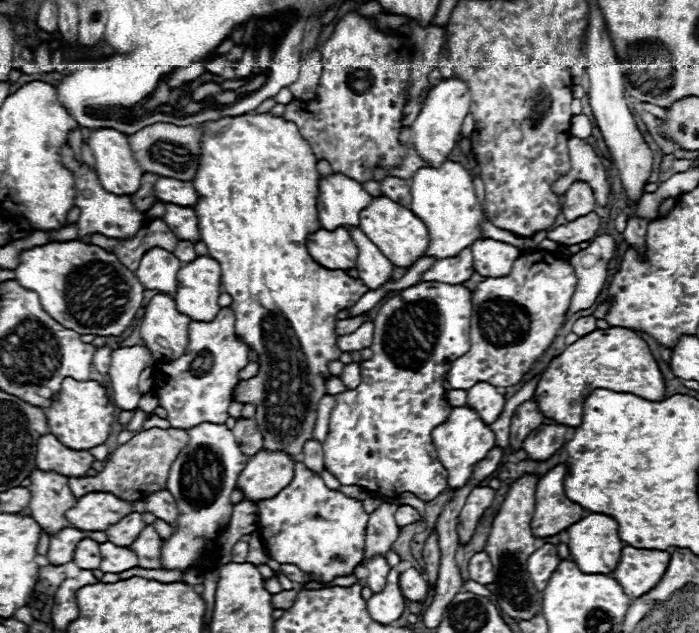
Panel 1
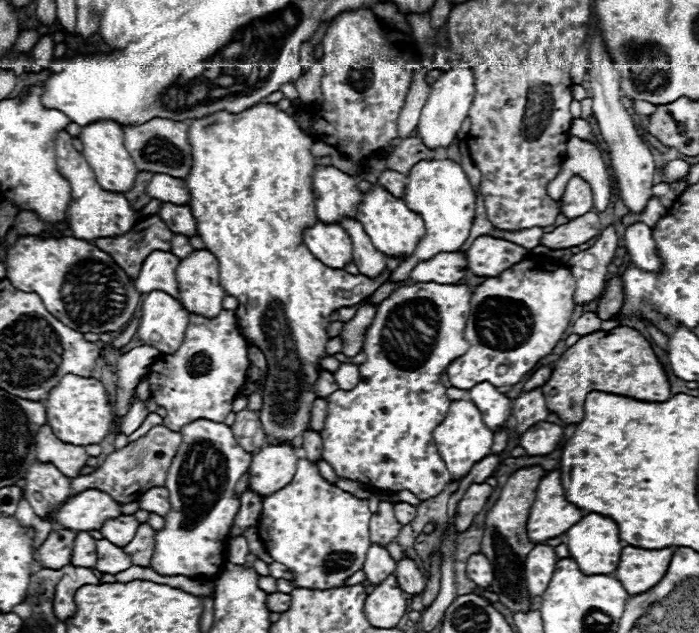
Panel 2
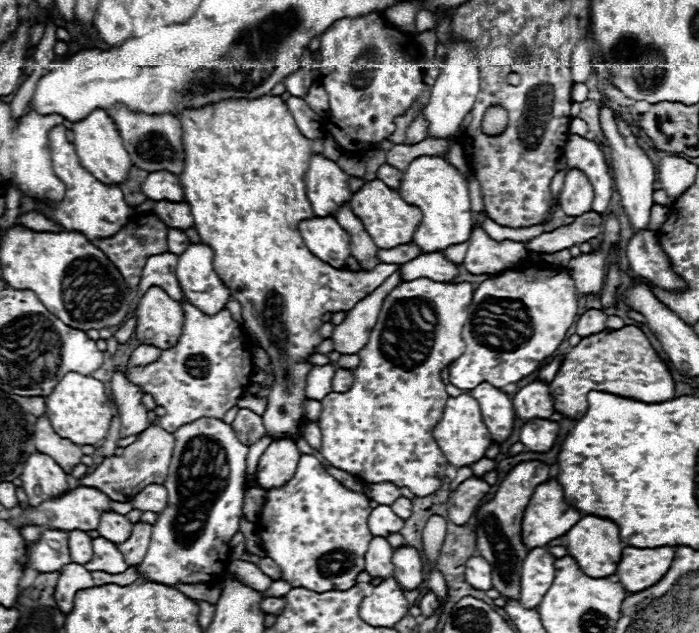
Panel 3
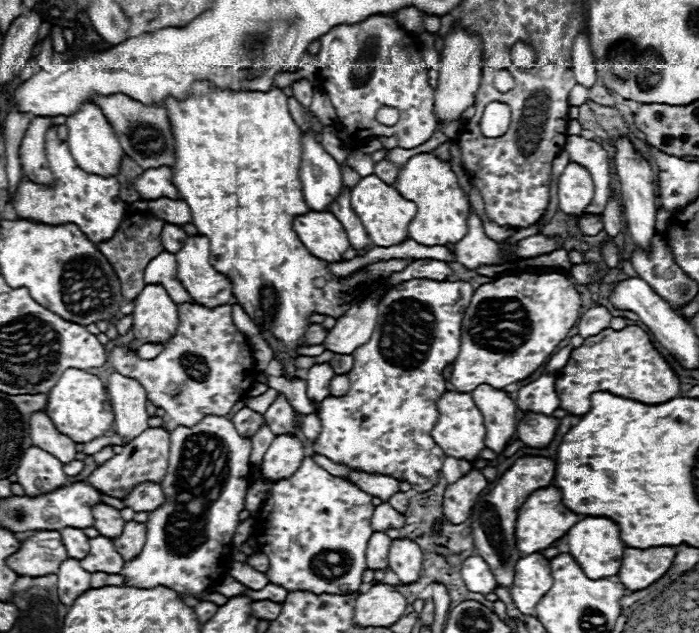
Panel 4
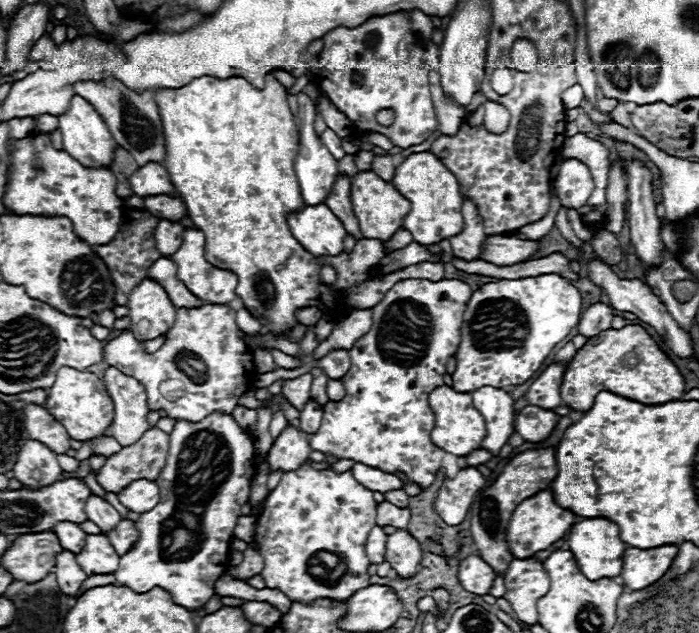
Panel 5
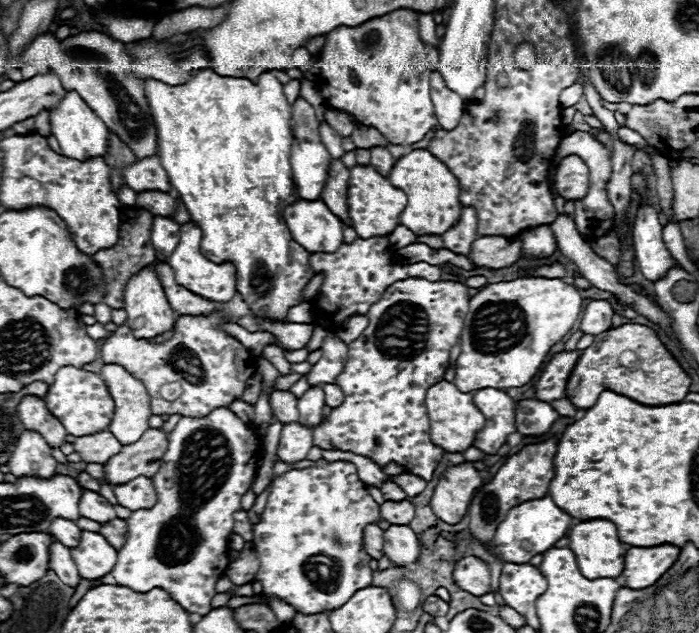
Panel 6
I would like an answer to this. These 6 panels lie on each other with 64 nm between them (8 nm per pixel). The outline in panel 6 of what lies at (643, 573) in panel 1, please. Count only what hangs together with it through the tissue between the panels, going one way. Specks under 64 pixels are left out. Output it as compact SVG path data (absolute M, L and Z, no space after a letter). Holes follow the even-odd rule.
M662 544L654 548L630 548L624 554L626 586L632 590L652 586L678 558L680 548L672 544Z

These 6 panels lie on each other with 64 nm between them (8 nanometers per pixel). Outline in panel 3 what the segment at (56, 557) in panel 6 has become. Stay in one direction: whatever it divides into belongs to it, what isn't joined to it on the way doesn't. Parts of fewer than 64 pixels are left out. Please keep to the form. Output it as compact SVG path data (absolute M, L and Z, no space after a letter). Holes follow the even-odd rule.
M70 562L70 564L62 566L60 578L58 578L58 584L56 584L56 592L54 592L58 608L64 614L68 614L74 608L74 594L78 590L84 590L84 588L90 588L90 586L94 586L94 580L82 564Z

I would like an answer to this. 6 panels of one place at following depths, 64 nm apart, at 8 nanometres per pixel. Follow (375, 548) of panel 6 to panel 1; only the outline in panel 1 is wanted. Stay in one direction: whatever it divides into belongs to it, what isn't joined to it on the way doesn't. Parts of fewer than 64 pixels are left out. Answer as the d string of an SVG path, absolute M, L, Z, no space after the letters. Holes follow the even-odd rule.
M376 556L376 558L372 558L368 564L366 564L366 568L368 568L368 586L372 588L372 592L376 594L378 590L382 590L382 586L386 586L386 576L388 576L388 572L392 570L390 566L388 566L388 562L386 562L386 556Z

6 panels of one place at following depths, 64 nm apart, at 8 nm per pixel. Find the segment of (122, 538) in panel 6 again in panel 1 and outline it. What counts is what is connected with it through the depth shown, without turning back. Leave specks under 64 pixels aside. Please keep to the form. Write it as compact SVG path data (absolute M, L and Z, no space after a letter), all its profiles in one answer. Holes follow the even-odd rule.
M148 524L142 528L140 536L128 546L138 556L140 568L158 568L160 566L160 536L158 532Z

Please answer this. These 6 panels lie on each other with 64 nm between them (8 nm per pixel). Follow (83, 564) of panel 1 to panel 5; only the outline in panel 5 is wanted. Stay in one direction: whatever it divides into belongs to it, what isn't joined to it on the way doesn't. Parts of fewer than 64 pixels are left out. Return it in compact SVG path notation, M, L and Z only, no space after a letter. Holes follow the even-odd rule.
M58 522L52 532L58 536L60 540L60 546L78 554L78 550L82 550L82 542L86 538L86 534L78 528L78 524L74 522Z

